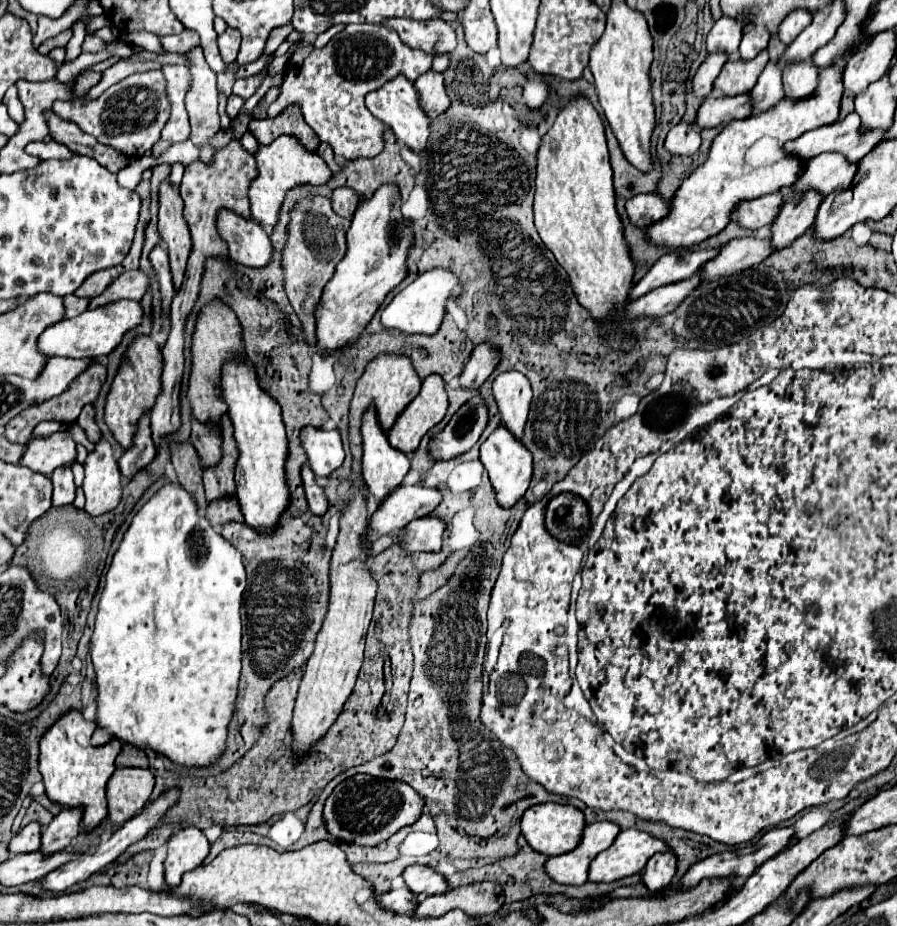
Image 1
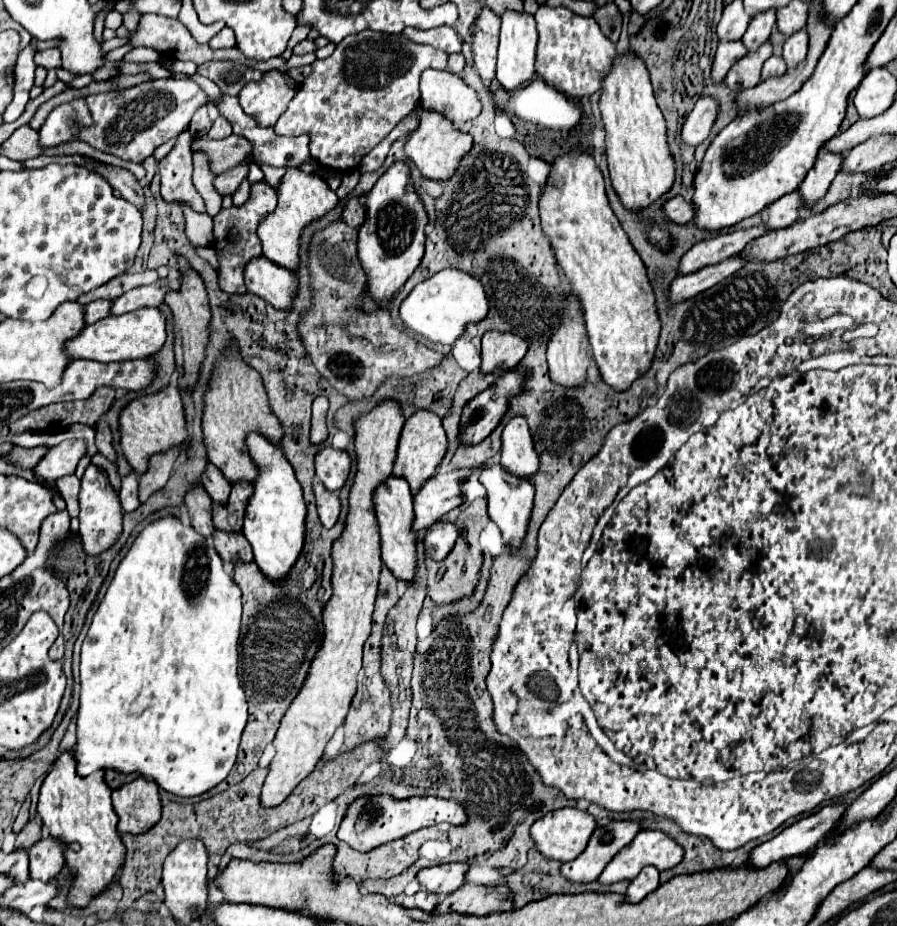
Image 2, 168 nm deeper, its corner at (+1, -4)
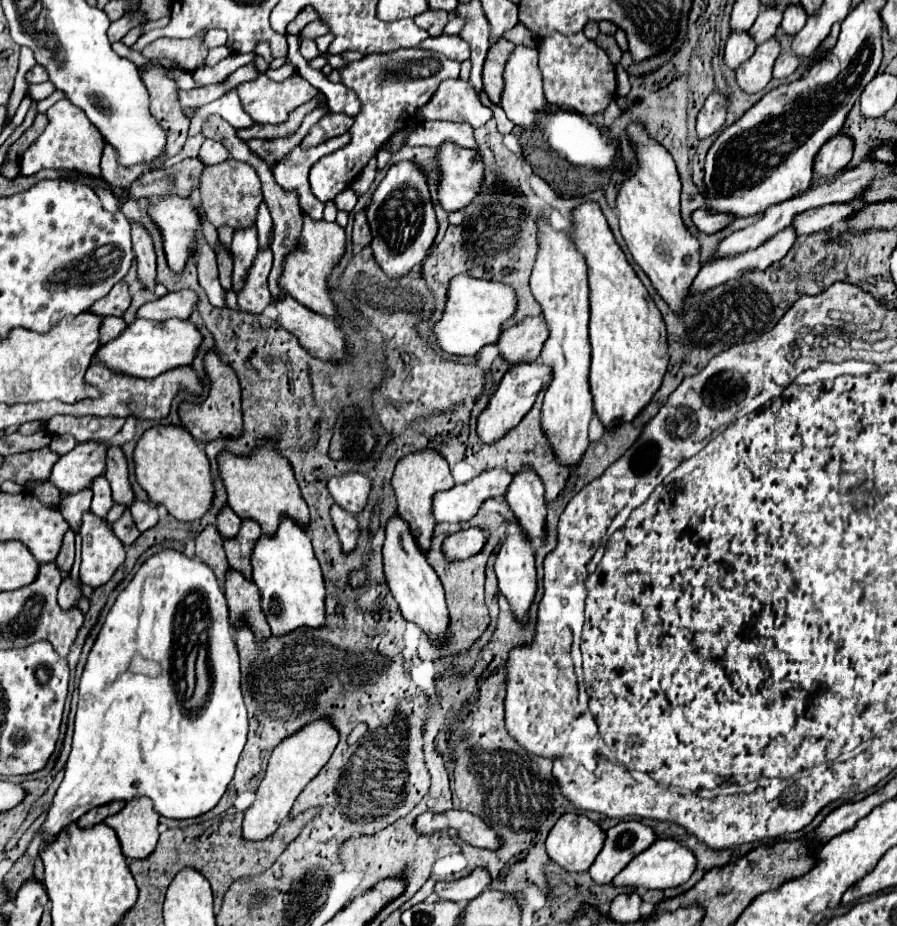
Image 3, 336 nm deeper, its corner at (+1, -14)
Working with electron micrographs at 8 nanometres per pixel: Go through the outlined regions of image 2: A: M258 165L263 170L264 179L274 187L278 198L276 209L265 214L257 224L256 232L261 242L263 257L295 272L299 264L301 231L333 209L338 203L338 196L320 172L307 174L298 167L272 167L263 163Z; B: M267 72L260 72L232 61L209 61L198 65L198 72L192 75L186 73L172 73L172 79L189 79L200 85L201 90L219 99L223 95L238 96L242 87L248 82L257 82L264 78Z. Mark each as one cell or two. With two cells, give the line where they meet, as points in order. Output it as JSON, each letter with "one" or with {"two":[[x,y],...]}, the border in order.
{"A":{"two":[[285,167],[280,178],[276,188]]},"B":{"two":[[198,73],[211,79],[223,94]]}}

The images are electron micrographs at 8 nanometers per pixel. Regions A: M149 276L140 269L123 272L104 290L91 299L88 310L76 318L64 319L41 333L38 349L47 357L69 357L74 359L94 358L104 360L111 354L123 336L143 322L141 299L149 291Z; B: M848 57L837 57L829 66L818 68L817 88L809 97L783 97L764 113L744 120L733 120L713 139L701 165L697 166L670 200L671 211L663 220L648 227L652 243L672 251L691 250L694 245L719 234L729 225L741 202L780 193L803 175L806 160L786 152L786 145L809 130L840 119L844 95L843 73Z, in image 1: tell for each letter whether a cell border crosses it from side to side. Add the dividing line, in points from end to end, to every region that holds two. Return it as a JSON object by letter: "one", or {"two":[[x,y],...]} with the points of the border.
{"A":{"two":[[139,302],[134,299],[123,298],[110,304],[88,309]]},"B":"one"}

